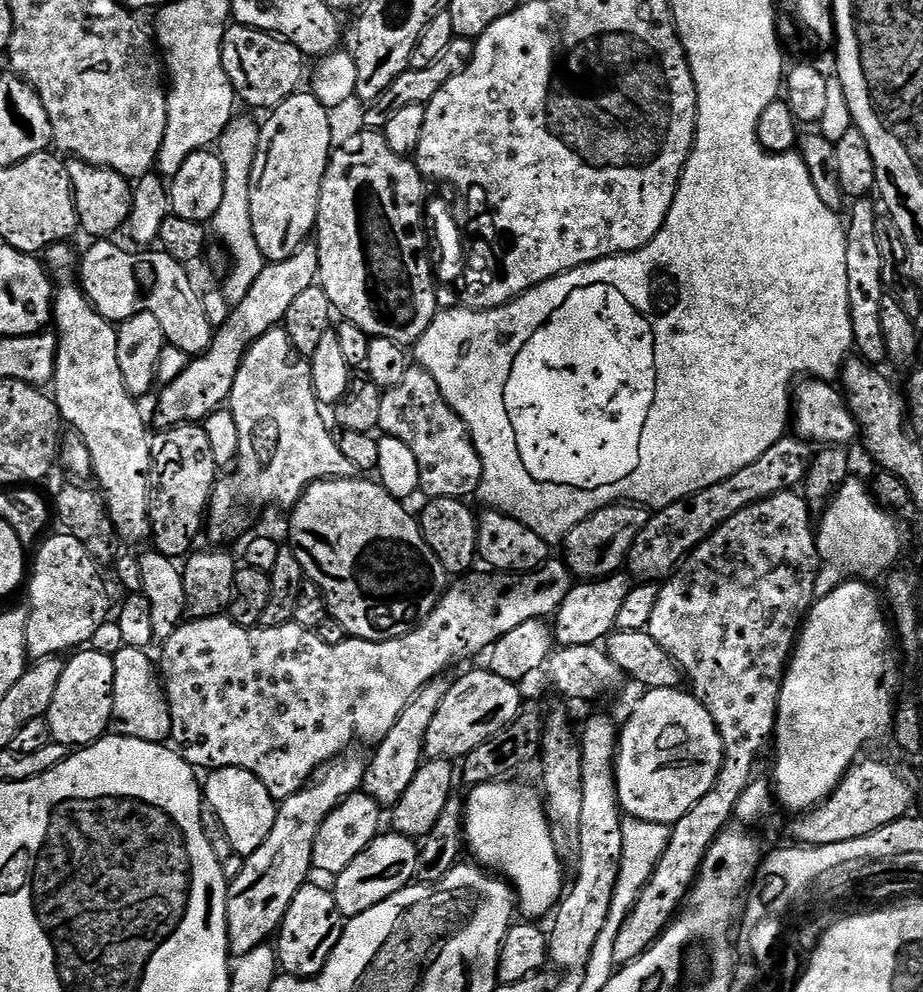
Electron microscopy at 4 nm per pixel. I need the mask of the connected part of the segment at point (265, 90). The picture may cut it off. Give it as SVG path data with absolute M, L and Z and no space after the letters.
M233 23L225 30L221 60L237 97L252 108L271 110L301 91L306 57L290 41L245 24Z

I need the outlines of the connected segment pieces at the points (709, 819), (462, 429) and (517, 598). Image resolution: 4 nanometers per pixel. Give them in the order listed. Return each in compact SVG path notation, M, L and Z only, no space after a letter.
M793 490L791 492L774 494L754 506L746 506L746 510L734 514L734 518L730 518L722 526L718 526L714 530L714 534L710 534L710 538L702 541L680 563L680 567L660 584L658 603L654 606L654 614L650 614L650 622L648 623L646 631L654 638L654 642L658 642L658 646L662 646L662 650L666 650L666 654L670 654L670 658L674 658L677 664L680 665L687 683L688 680L692 683L690 685L692 695L704 703L706 710L710 714L710 718L714 718L714 722L718 726L720 737L722 738L725 759L718 770L718 778L714 778L714 786L710 791L702 794L702 798L698 798L698 802L694 802L691 810L678 823L671 825L669 845L666 846L665 853L658 860L656 869L651 878L649 878L649 881L646 882L645 888L642 889L636 904L632 908L631 915L622 922L621 930L619 930L618 936L615 939L613 962L616 966L623 966L630 963L631 960L638 959L646 949L652 947L652 943L655 940L659 940L662 933L664 933L666 922L671 921L681 911L682 905L687 901L688 894L692 890L692 885L696 882L700 867L706 858L706 854L710 850L710 846L720 837L720 833L729 827L728 819L731 821L735 817L738 798L742 798L746 786L750 786L754 777L757 775L756 759L759 758L760 751L764 748L764 743L767 740L769 743L773 739L776 731L776 704L780 700L780 688L784 684L784 673L796 647L796 641L800 635L801 627L808 615L808 609L812 607L818 596L818 591L816 592L816 571L819 568L821 571L822 557L820 555L817 537L814 535L813 513L809 512L808 503L804 501L803 495L799 491Z
M410 366L406 370L406 378L402 378L402 382L398 382L398 386L387 389L382 398L382 411L378 413L378 422L380 423L379 431L386 436L393 436L402 442L406 442L406 446L410 446L410 451L414 453L414 458L418 462L418 474L420 475L420 492L428 498L458 498L464 500L465 498L475 497L480 491L480 483L482 482L482 458L478 454L478 450L472 441L470 430L466 426L466 422L458 415L446 402L446 398L442 394L442 390L435 381L434 374L427 371L421 366Z
M552 558L548 563L537 568L535 572L525 572L523 574L509 574L507 572L498 572L495 570L473 570L459 578L453 579L448 588L444 591L444 597L438 602L438 606L428 615L418 627L399 636L393 640L358 640L349 638L338 642L338 646L329 646L327 642L322 642L318 638L316 631L310 628L304 628L298 623L283 624L277 628L266 628L263 626L253 626L243 628L237 624L231 615L221 614L219 616L207 616L204 620L189 619L181 624L170 638L163 641L162 648L164 653L158 656L158 672L162 677L164 685L164 695L168 697L170 706L170 718L172 719L171 743L186 763L192 765L197 770L215 770L217 768L241 768L250 774L254 774L270 790L270 794L277 802L290 798L298 794L308 785L308 781L315 776L318 769L329 764L331 760L338 756L345 755L348 748L357 740L360 744L369 744L375 746L380 743L386 734L390 734L394 722L398 722L402 710L410 706L410 702L418 695L424 687L434 678L445 675L451 664L456 664L459 660L468 660L471 656L476 656L479 652L487 653L492 645L498 642L510 630L515 630L517 626L522 626L522 622L539 620L541 618L551 617L566 602L566 594L570 594L574 583L572 572L568 569L563 559Z

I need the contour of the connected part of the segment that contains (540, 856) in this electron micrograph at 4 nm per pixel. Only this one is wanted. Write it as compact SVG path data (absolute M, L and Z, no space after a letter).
M505 778L502 780L491 780L489 784L477 784L471 789L472 792L469 796L466 796L464 800L464 843L467 851L472 851L471 859L475 861L477 865L483 866L485 869L491 870L493 873L499 874L503 879L507 880L512 885L516 899L518 901L518 908L521 913L525 912L525 917L528 918L540 918L536 916L547 917L549 913L553 911L559 905L562 899L562 893L566 888L566 880L564 884L564 877L566 877L566 871L564 865L561 863L560 857L555 853L553 839L551 838L551 826L548 822L548 816L545 812L545 805L542 803L542 796L539 791L537 793L532 788L527 788L524 784L511 784L511 779Z

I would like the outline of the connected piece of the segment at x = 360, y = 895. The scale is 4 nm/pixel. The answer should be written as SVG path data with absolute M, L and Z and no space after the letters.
M395 830L385 831L374 839L342 872L335 877L334 895L341 917L351 918L378 906L398 890L413 883L416 875L418 844L413 837L401 836Z

